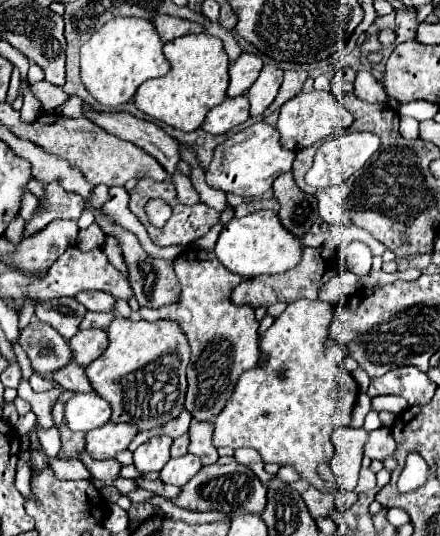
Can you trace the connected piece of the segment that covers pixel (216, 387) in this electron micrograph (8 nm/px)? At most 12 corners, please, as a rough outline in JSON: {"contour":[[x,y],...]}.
{"contour":[[215,253],[173,261],[175,320],[191,346],[185,410],[211,422],[259,358],[259,322],[233,306]]}

